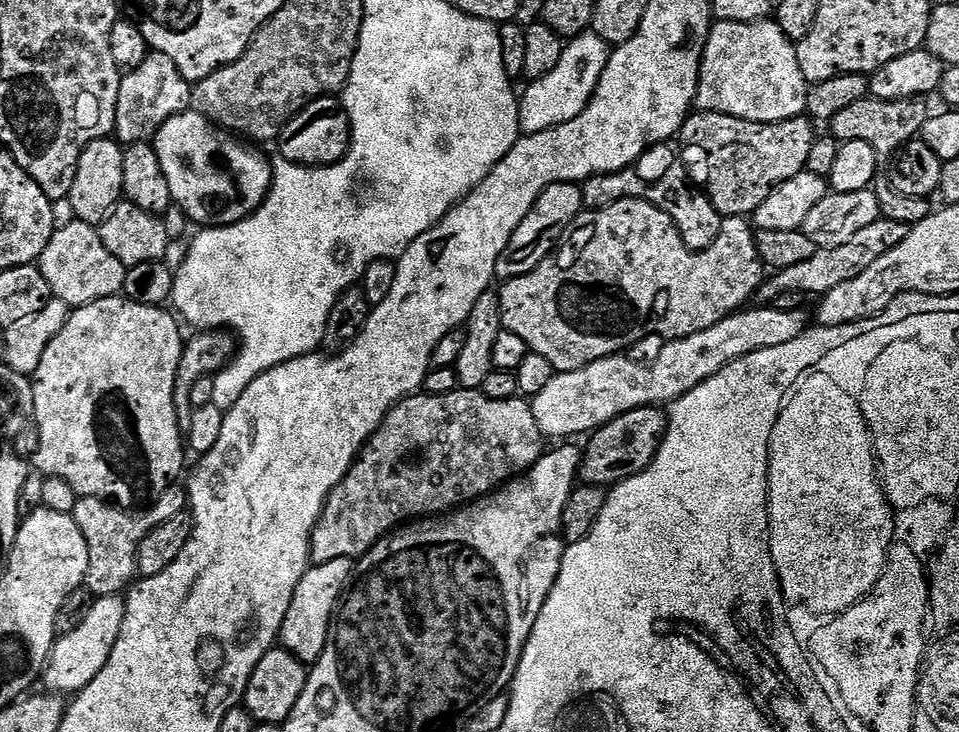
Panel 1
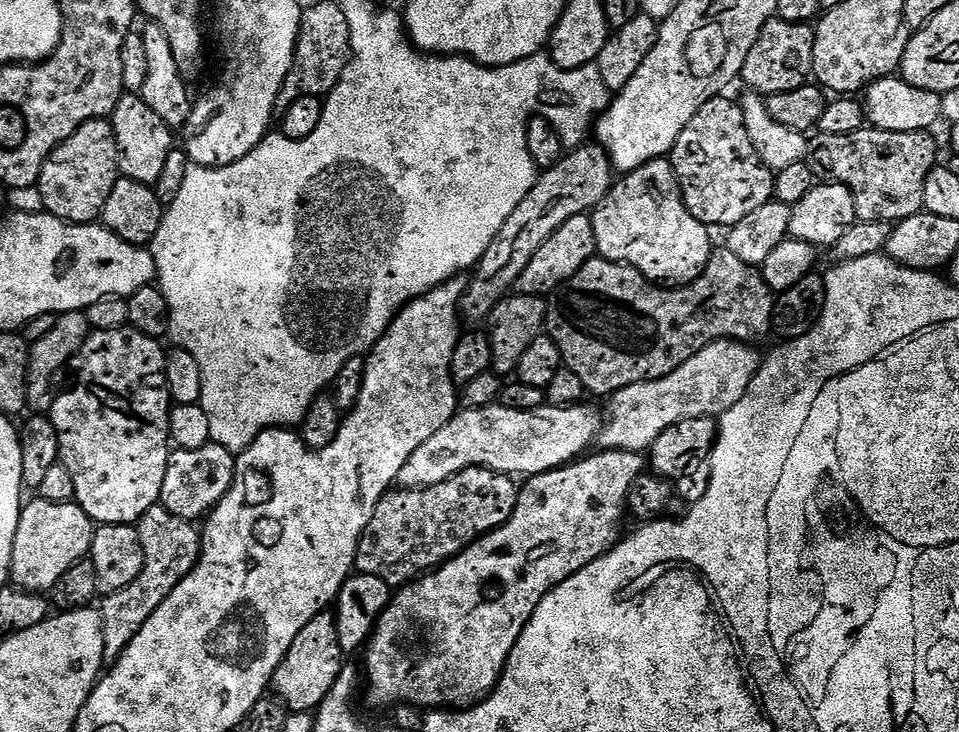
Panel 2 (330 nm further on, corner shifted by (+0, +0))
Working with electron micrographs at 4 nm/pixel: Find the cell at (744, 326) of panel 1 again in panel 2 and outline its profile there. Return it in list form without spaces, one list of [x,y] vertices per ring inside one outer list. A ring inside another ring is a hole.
[[[497,402],[490,408],[457,411],[452,420],[434,434],[434,438],[422,442],[422,446],[410,454],[406,466],[402,466],[400,471],[399,487],[404,490],[429,488],[431,484],[444,482],[467,468],[493,468],[495,472],[515,474],[520,478],[562,468],[581,459],[591,449],[588,447],[597,443],[602,412],[591,408],[590,404],[514,410]]]

